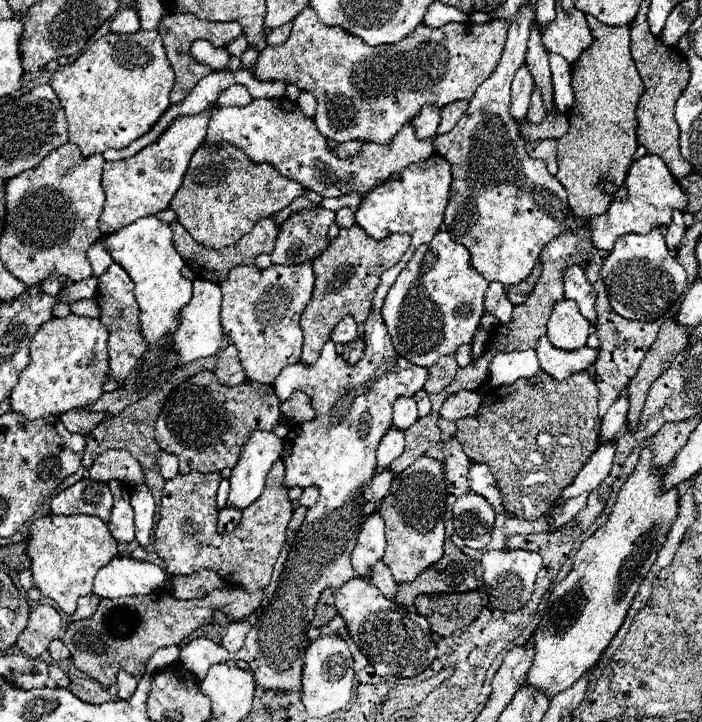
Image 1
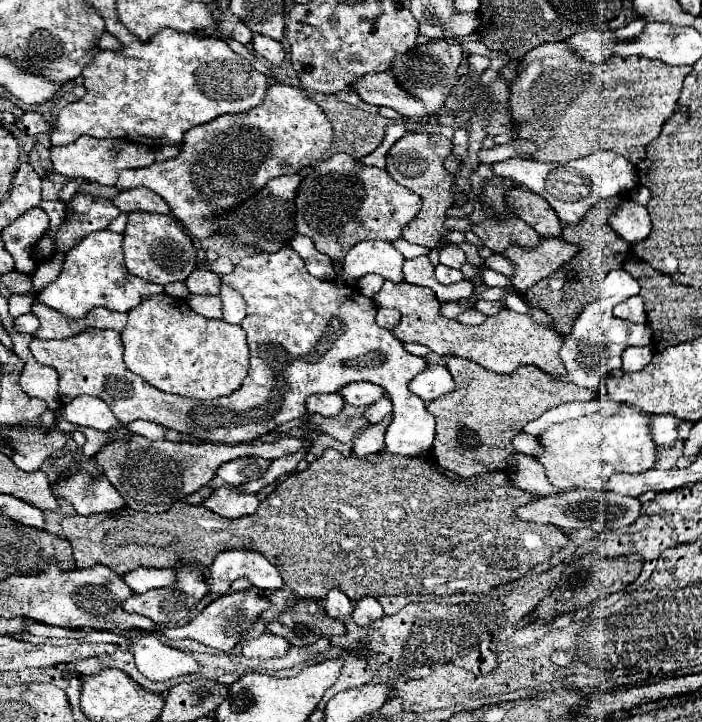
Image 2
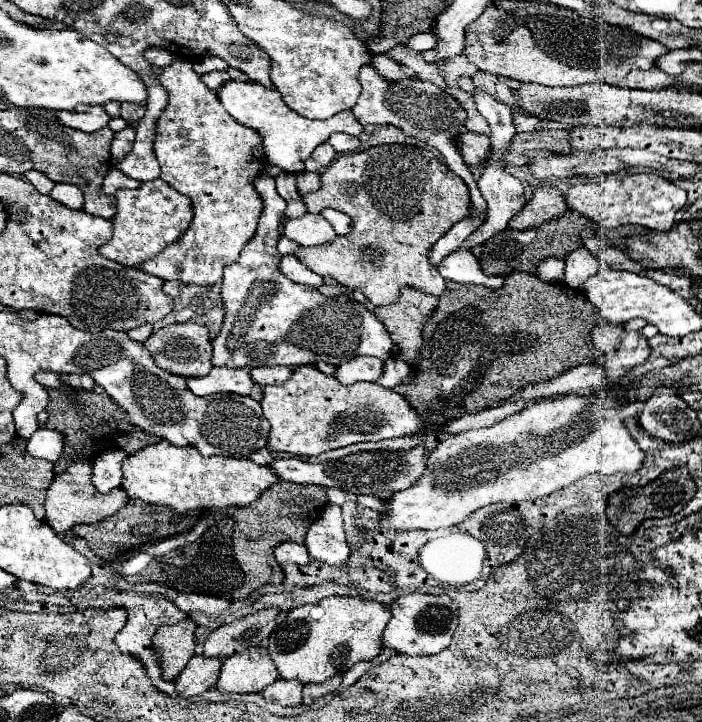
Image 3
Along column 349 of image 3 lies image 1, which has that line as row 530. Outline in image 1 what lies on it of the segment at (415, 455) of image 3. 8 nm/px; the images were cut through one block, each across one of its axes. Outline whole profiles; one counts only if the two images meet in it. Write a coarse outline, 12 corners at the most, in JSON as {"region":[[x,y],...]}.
{"region":[[468,492],[454,504],[454,528],[468,548],[490,542],[494,508]]}

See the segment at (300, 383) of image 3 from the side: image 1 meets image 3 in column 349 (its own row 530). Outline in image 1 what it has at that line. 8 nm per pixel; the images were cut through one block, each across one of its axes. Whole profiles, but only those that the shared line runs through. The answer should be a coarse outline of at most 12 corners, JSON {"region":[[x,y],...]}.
{"region":[[422,456],[380,502],[396,584],[444,556],[444,462]]}

